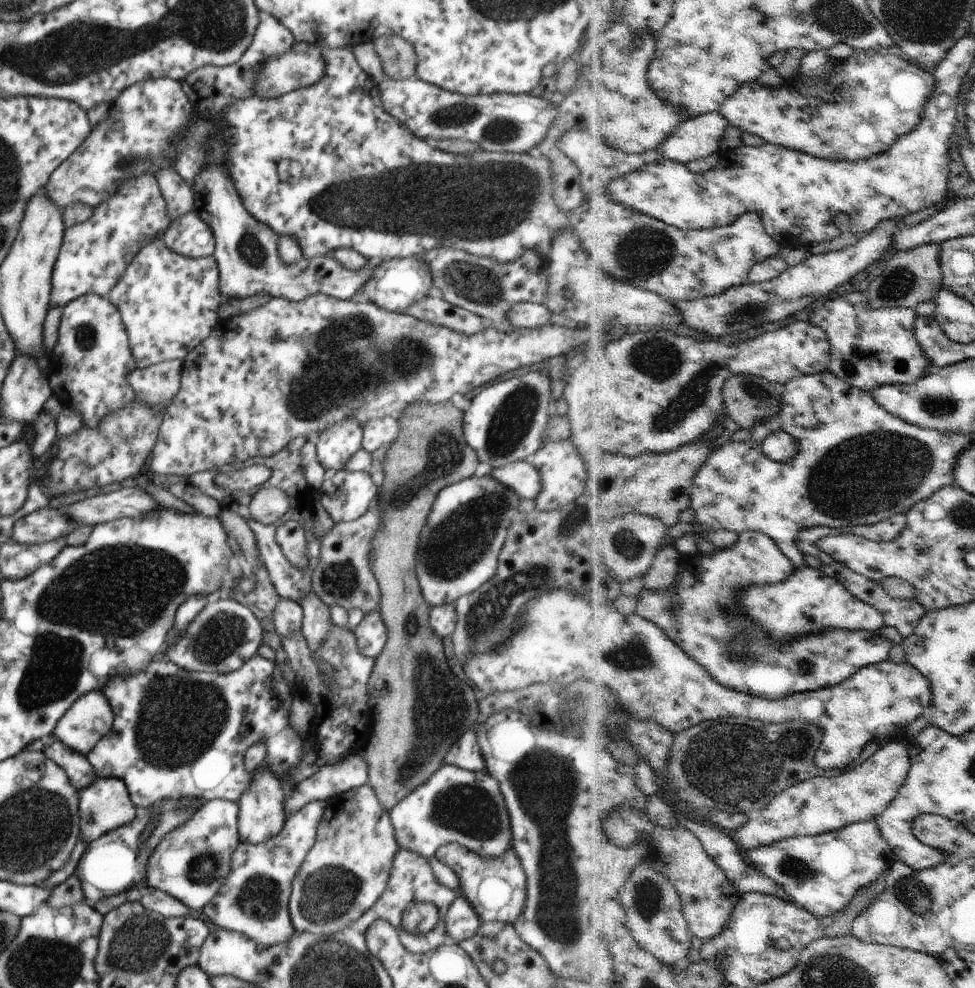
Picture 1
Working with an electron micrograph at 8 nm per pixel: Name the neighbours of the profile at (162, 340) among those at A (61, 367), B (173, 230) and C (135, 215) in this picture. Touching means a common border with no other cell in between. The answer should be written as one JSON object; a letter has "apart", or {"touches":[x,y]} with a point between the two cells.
{"A":{"touches":[124,329]},"B":{"touches":[180,254]},"C":{"touches":[127,265]}}

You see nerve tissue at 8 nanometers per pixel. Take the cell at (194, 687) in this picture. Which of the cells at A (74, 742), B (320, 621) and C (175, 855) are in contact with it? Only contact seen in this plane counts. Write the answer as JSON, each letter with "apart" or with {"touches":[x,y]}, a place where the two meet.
{"A":{"touches":[111,720]},"B":"apart","C":{"touches":[221,798]}}

